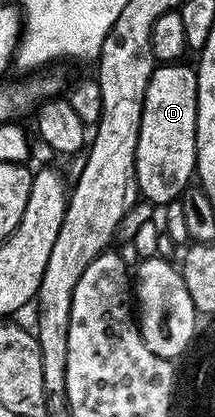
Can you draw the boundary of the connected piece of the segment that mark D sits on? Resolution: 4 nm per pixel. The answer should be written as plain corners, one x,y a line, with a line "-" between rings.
166,62
155,67
150,75
144,114
140,118
136,178
141,199
155,206
165,206
179,199
195,179
197,162
198,74
186,62

